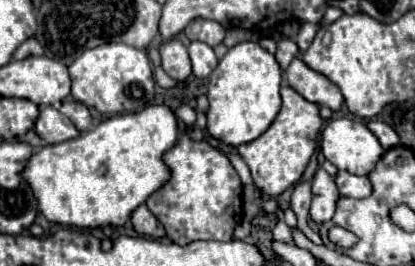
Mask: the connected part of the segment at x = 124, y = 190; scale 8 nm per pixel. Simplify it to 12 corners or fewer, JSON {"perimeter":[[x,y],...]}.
{"perimeter":[[165,104],[43,146],[23,178],[49,222],[123,226],[169,180]]}

